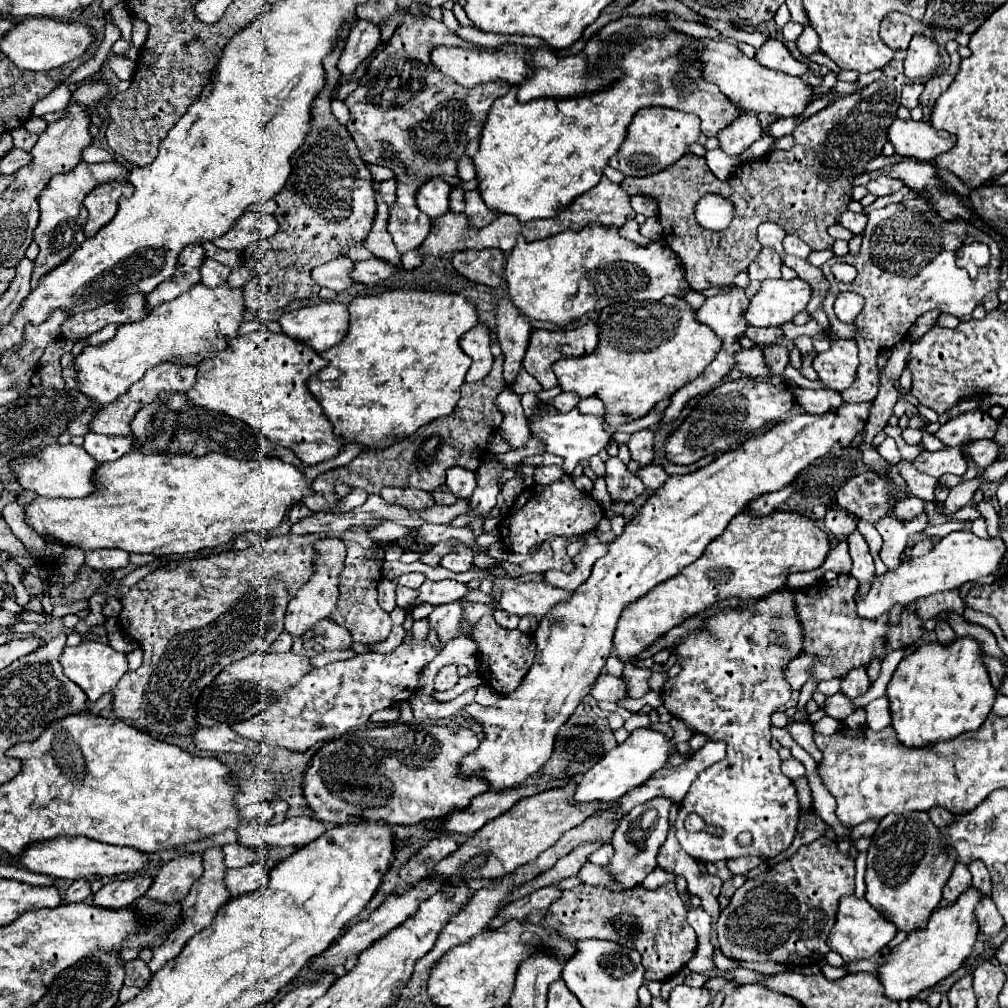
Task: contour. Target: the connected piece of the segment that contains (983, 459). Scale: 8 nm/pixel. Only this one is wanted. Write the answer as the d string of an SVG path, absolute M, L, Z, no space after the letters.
M977 440L977 442L963 444L961 452L965 458L971 458L979 468L987 468L997 460L999 446L993 440Z

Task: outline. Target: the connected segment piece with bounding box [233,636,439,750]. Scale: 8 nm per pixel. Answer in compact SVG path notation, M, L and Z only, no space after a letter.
M407 636L391 654L367 652L357 654L351 660L313 668L295 688L281 694L271 708L251 720L235 724L233 730L243 738L289 750L307 750L317 742L335 740L351 728L363 728L373 712L391 706L391 702L409 700L417 690L417 674L437 656L437 652L439 648L433 648L427 640L417 642Z

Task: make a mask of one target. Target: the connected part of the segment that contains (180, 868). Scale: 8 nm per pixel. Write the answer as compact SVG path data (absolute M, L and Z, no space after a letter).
M179 856L167 862L159 874L153 878L153 884L145 892L145 898L157 900L157 902L181 902L187 894L191 884L201 878L203 864L201 856Z

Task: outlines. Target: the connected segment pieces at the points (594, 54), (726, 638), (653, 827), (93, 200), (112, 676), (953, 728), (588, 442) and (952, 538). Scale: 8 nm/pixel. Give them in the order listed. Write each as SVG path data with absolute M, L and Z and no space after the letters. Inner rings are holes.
M661 14L621 16L605 24L597 34L593 34L583 48L583 54L587 56L591 70L621 70L621 78L611 82L607 88L581 98L541 98L541 102L527 104L517 102L513 92L509 92L501 100L495 100L481 134L481 148L473 156L473 162L477 166L479 190L485 204L505 214L513 214L521 222L555 216L557 206L565 208L573 202L573 198L587 192L601 180L603 168L609 164L609 158L615 156L619 146L625 142L627 128L633 116L647 106L677 108L683 112L697 114L703 122L701 130L707 138L717 136L721 130L731 126L733 120L739 116L739 110L729 102L729 98L725 98L725 94L721 94L721 90L715 84L703 78L699 60L699 50L703 48L703 44L697 42L697 48L689 48L685 46L687 38L695 40L671 28L669 20Z
M781 588L763 600L753 600L743 604L745 610L729 610L717 608L717 614L709 618L709 626L701 630L701 634L689 634L681 646L677 646L677 664L681 672L667 680L661 698L665 708L685 720L685 724L693 732L707 734L711 740L727 742L727 756L723 762L717 762L713 768L703 770L697 780L691 784L687 796L683 798L683 808L675 820L675 836L681 848L703 862L729 860L739 856L777 856L785 850L797 828L799 820L799 802L793 780L789 780L781 772L781 758L777 750L771 748L771 714L787 704L791 698L791 686L785 680L785 668L791 660L801 654L801 624L797 622L797 606L793 606L793 590ZM697 812L707 826L719 826L723 830L721 836L713 836L709 832L687 832L683 822L687 814ZM739 832L751 832L753 840L749 846L741 846L737 840Z
M651 798L649 802L643 802L641 806L635 806L617 826L613 834L613 846L615 856L607 864L613 878L619 880L625 888L633 888L645 880L645 876L657 866L655 858L659 848L663 846L669 830L669 810L673 802L669 798Z
M109 182L97 186L87 198L85 208L89 210L89 220L85 224L85 236L95 236L99 228L109 224L117 212L120 197L131 197L134 187L128 182Z
M95 640L81 642L75 648L65 648L59 660L61 660L63 672L87 694L89 702L97 702L103 694L111 692L117 686L117 682L121 680L121 676L129 670L127 668L127 654L117 652L109 644L101 644Z
M971 636L955 638L951 644L929 642L907 654L887 686L893 722L901 744L917 748L951 740L963 732L977 730L995 702L995 688L991 686L985 666L977 666L981 644Z
M539 402L533 408L533 416L529 418L529 430L531 430L531 436L541 440L541 444L545 446L545 452L557 454L565 460L563 470L567 474L571 474L573 468L579 466L579 462L599 454L599 450L611 440L611 434L605 432L603 428L603 418L581 414L577 408L573 408L567 414L561 414L559 410L549 410L549 404L545 402Z
M963 530L951 532L949 536L941 538L941 542L933 548L933 552L913 558L909 564L903 562L897 570L889 570L881 578L875 578L869 594L865 598L855 598L857 614L865 620L875 620L895 604L907 606L917 598L943 590L953 590L959 588L963 582L985 578L999 568L1003 556L1005 556L1005 542L999 536L979 538L973 532L963 532Z

